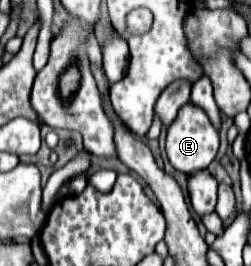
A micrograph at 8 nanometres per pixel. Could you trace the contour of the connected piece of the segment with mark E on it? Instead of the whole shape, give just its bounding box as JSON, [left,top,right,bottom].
[167,105,219,173]

